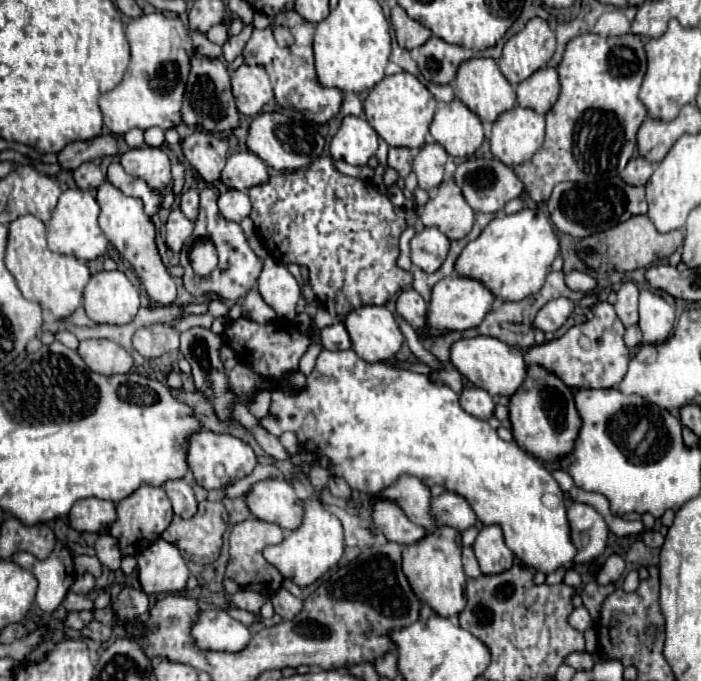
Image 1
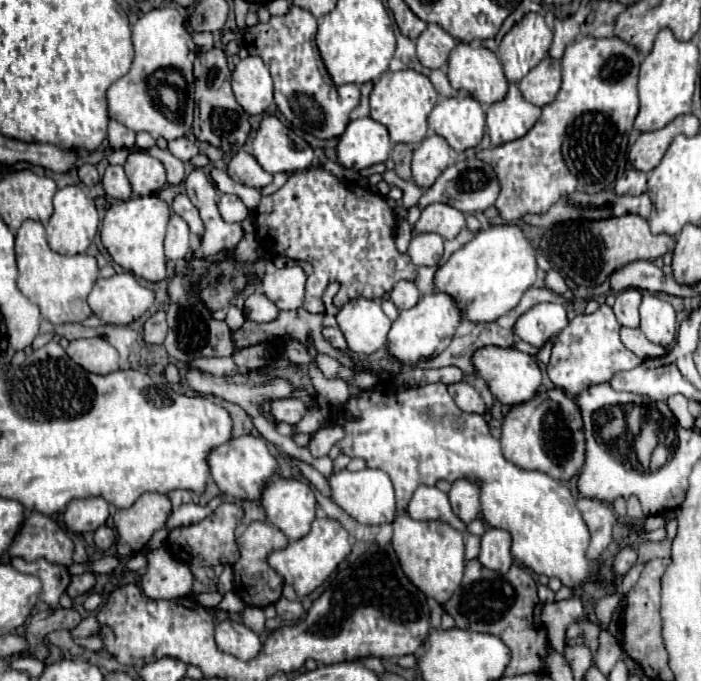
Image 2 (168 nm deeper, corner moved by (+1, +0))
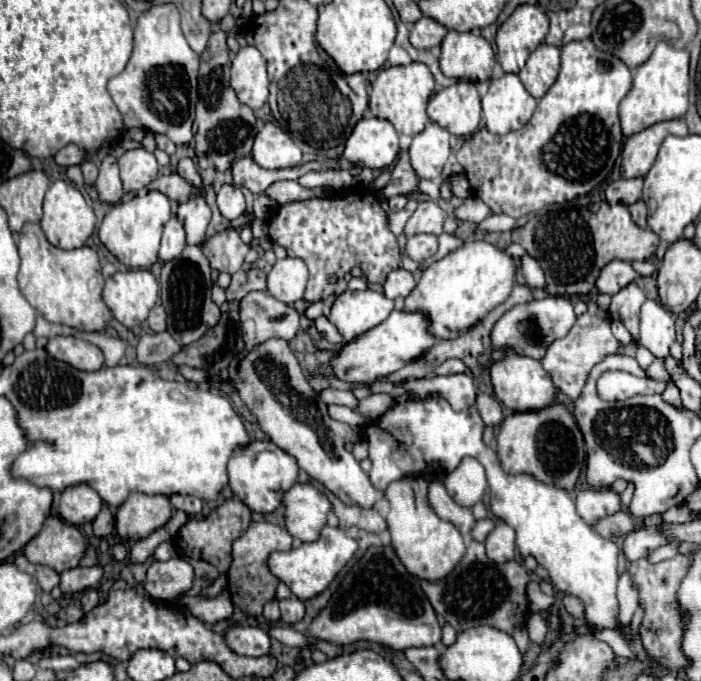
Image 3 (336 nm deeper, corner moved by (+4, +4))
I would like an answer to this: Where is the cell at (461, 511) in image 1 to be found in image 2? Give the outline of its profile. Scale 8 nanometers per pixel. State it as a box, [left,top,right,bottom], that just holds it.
[449,479,479,523]

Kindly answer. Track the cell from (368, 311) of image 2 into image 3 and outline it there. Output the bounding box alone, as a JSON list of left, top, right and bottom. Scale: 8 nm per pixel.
[328,289,394,341]

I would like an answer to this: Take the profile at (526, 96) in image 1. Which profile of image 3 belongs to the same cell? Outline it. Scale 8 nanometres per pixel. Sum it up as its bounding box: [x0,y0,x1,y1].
[518,43,560,99]

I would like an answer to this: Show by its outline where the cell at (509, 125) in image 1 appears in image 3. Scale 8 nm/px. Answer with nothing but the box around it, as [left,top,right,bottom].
[482,73,536,135]

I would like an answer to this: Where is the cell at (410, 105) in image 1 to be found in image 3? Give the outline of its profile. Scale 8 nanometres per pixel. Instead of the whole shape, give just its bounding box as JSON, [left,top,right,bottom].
[370,63,434,135]

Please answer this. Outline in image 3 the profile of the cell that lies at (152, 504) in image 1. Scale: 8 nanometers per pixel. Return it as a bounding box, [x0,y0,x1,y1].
[116,493,172,543]

